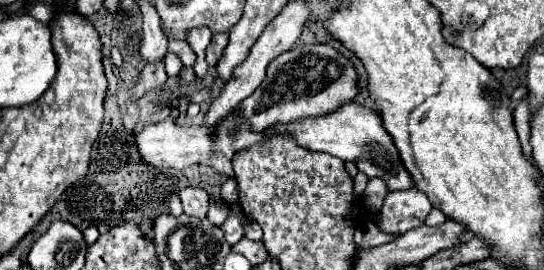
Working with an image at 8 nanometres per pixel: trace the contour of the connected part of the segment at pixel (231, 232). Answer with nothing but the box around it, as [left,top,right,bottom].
[222,203,244,245]

